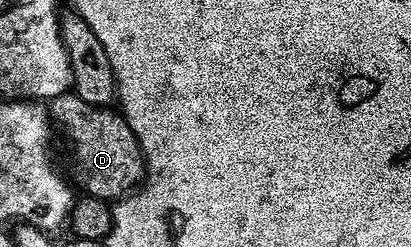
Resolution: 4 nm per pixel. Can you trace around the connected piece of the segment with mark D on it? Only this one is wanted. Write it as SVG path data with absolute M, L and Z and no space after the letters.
M69 92L51 99L50 117L59 129L60 126L64 129L72 145L72 158L76 161L75 185L80 185L85 195L119 200L141 185L146 174L144 153L123 113L107 106L86 104L75 92Z

